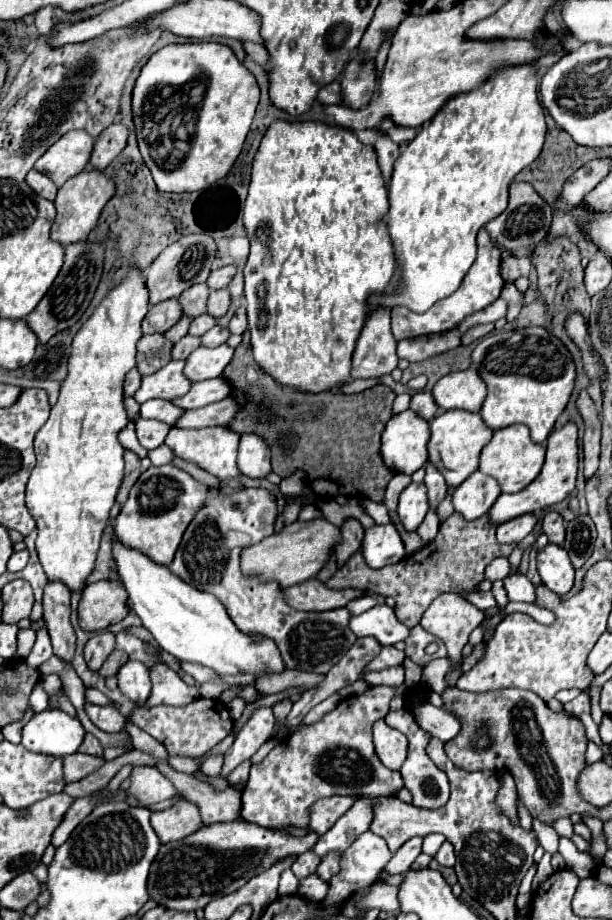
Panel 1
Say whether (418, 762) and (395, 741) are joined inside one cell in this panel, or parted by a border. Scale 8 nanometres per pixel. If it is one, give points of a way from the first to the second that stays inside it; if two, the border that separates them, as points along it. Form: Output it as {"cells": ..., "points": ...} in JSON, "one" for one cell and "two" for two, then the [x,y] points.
{"cells":"two","points":[[384,720],[390,727],[401,731],[407,737],[409,743],[406,760],[399,770]]}

